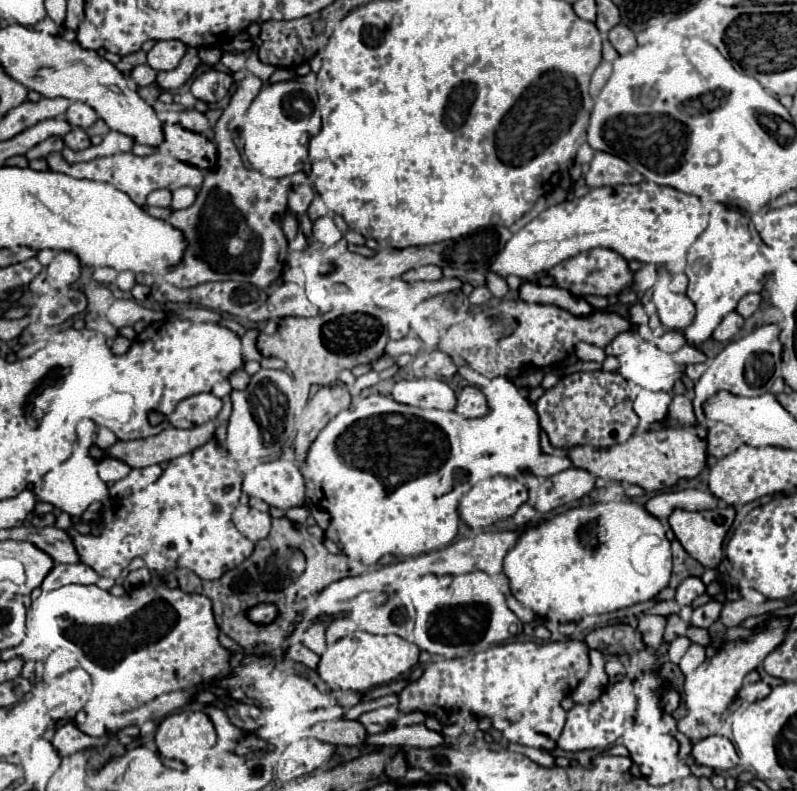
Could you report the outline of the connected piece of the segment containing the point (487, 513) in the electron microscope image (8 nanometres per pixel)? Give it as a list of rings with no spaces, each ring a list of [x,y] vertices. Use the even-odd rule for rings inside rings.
[[[490,477],[478,481],[458,503],[458,515],[470,529],[482,529],[498,519],[512,517],[526,503],[528,489],[514,477]]]

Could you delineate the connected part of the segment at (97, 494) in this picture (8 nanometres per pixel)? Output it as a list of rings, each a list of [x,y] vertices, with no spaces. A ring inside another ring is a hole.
[[[82,419],[76,427],[76,435],[78,435],[78,441],[76,441],[76,447],[74,447],[74,453],[70,455],[70,459],[66,459],[62,463],[62,467],[58,469],[52,469],[48,473],[48,477],[52,479],[48,485],[46,481],[44,483],[38,483],[34,485],[32,489],[28,489],[26,493],[30,493],[30,499],[34,503],[38,501],[54,501],[54,497],[58,499],[58,509],[66,511],[70,517],[80,517],[90,503],[94,501],[106,501],[110,497],[108,493],[108,485],[98,477],[98,471],[96,471],[96,461],[90,457],[90,447],[94,445],[94,431],[96,431],[96,423],[92,419]]]

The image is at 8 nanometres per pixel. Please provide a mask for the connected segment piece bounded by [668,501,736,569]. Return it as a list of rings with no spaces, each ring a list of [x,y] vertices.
[[[720,501],[720,505],[716,509],[710,509],[710,511],[684,511],[684,509],[676,509],[670,517],[668,517],[668,523],[674,531],[674,535],[678,537],[678,541],[682,543],[682,547],[698,561],[702,563],[704,567],[708,569],[714,569],[718,567],[720,559],[722,559],[722,541],[734,521],[734,507],[732,505],[726,505],[724,501]]]

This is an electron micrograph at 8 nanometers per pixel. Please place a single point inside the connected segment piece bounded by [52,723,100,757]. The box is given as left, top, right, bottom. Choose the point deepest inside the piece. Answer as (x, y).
(68, 740)

